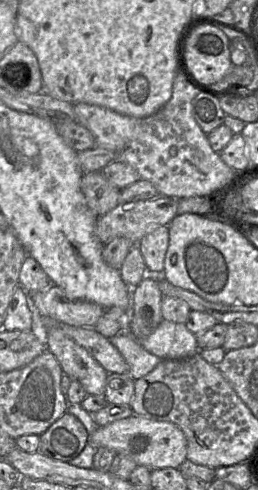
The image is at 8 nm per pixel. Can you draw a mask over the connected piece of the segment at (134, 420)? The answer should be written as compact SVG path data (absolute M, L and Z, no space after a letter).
M138 414L99 427L89 435L89 443L95 448L104 447L132 458L137 465L150 469L179 468L187 459L187 440L184 432L176 424L155 421Z

